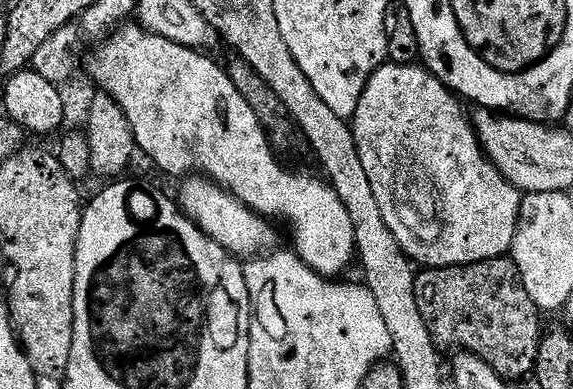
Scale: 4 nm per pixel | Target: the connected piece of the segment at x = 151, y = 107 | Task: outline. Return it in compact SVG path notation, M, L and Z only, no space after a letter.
M122 25L119 26L117 29L110 32L109 35L106 36L105 39L101 40L93 48L94 51L90 55L90 75L92 78L94 78L94 83L96 86L98 86L97 90L99 92L108 94L116 101L116 105L121 109L121 111L124 113L124 117L128 119L128 125L132 129L132 133L134 134L134 145L135 148L139 152L142 151L144 154L147 155L148 158L151 159L152 162L155 163L156 166L159 167L160 170L163 171L166 175L178 175L177 177L190 177L190 176L198 176L198 177L205 177L210 180L211 183L215 183L217 187L222 188L222 190L227 191L229 195L234 195L235 198L239 200L246 208L248 208L250 211L254 212L256 215L261 215L263 219L267 221L275 221L274 219L279 219L282 223L287 223L288 226L290 226L290 239L294 244L292 244L292 250L295 255L298 256L299 259L302 259L303 262L306 263L307 267L311 267L311 269L314 270L318 275L325 275L327 277L338 277L341 275L338 275L341 273L342 270L345 269L346 266L349 265L350 262L355 262L356 259L356 252L354 250L354 230L352 229L352 220L348 217L348 209L344 209L344 205L340 201L340 197L338 194L334 192L334 188L330 186L329 182L325 178L319 177L317 179L314 175L305 175L302 171L289 171L288 168L285 167L283 160L279 158L279 156L274 152L274 150L270 147L270 142L268 141L268 137L264 133L264 129L260 125L260 121L256 121L256 113L252 113L252 109L248 106L248 101L244 101L244 97L240 97L240 89L236 89L236 85L232 85L232 81L227 77L226 75L226 69L225 66L220 62L213 63L212 60L210 60L211 56L209 54L203 53L201 51L193 51L192 49L188 49L184 45L176 45L176 41L168 41L164 37L156 37L154 33L148 33L143 27L137 26L137 25L131 25L131 27L128 27L130 25Z

